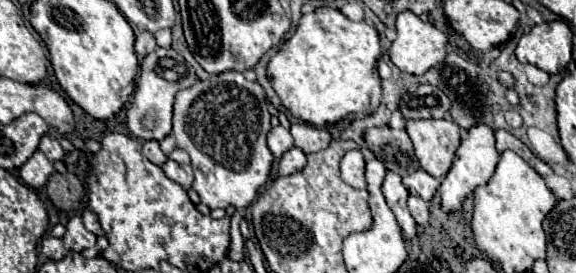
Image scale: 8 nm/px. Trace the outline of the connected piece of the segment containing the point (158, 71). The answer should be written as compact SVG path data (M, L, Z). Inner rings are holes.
M157 48L151 54L147 54L147 58L141 60L141 76L133 94L133 102L129 104L127 116L125 116L125 126L129 134L139 140L157 140L157 142L169 136L175 94L183 88L193 86L195 82L197 82L195 70L173 48L167 48L167 50Z

